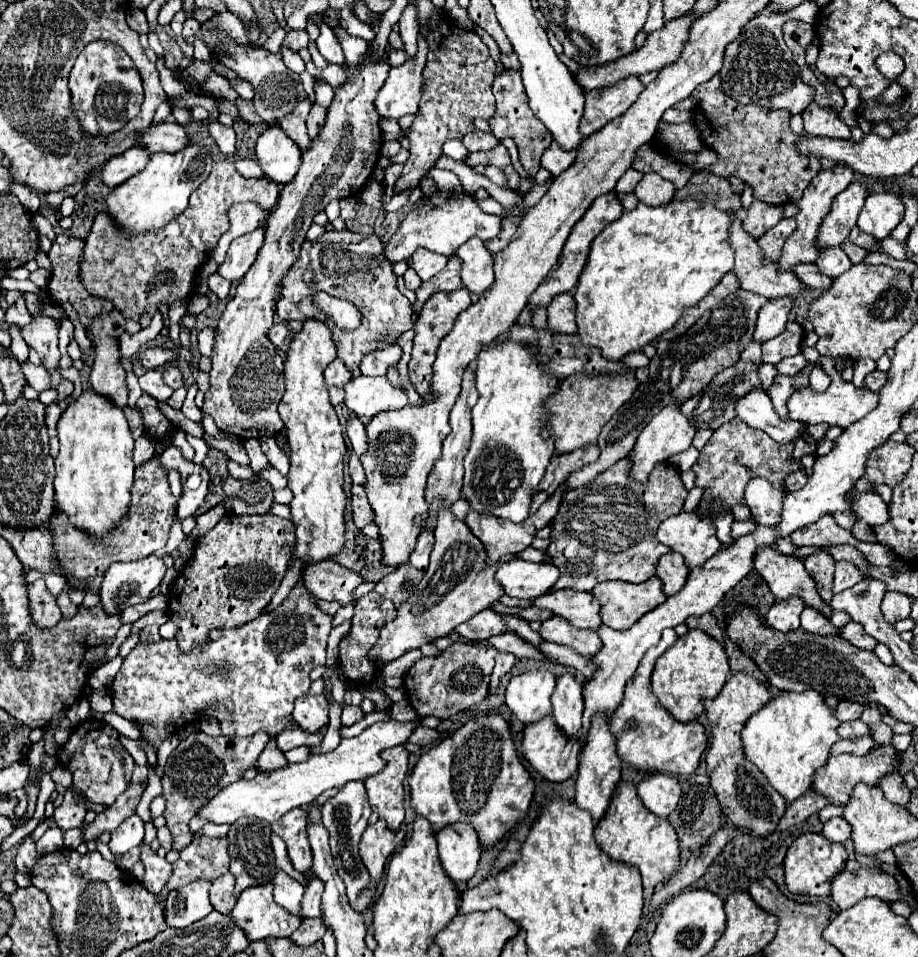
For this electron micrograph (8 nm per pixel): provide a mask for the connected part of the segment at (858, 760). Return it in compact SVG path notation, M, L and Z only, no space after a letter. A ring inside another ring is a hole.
M878 745L864 757L856 757L856 755L830 757L826 767L822 767L822 771L818 771L818 775L814 779L814 789L822 791L822 795L830 795L830 803L846 805L858 783L866 783L866 785L874 787L880 783L882 777L892 773L898 765L900 765L900 753L896 751L894 745Z

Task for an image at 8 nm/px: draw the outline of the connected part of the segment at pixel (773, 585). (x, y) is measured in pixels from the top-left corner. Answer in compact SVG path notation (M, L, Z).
M764 547L762 551L758 551L754 569L768 583L776 599L786 601L790 597L800 597L804 605L820 611L828 619L832 617L832 607L818 595L816 583L806 573L800 559L792 559L782 553L776 553L772 547Z

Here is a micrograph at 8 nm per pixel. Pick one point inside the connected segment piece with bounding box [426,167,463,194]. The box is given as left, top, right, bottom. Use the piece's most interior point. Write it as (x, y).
(446, 180)

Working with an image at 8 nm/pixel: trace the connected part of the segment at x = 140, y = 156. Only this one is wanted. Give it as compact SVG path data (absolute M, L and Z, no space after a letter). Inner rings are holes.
M134 147L134 149L124 151L122 155L116 155L114 159L106 161L102 167L104 183L110 189L124 183L126 179L130 179L132 175L142 171L150 163L150 157L152 157L152 153L146 147Z

